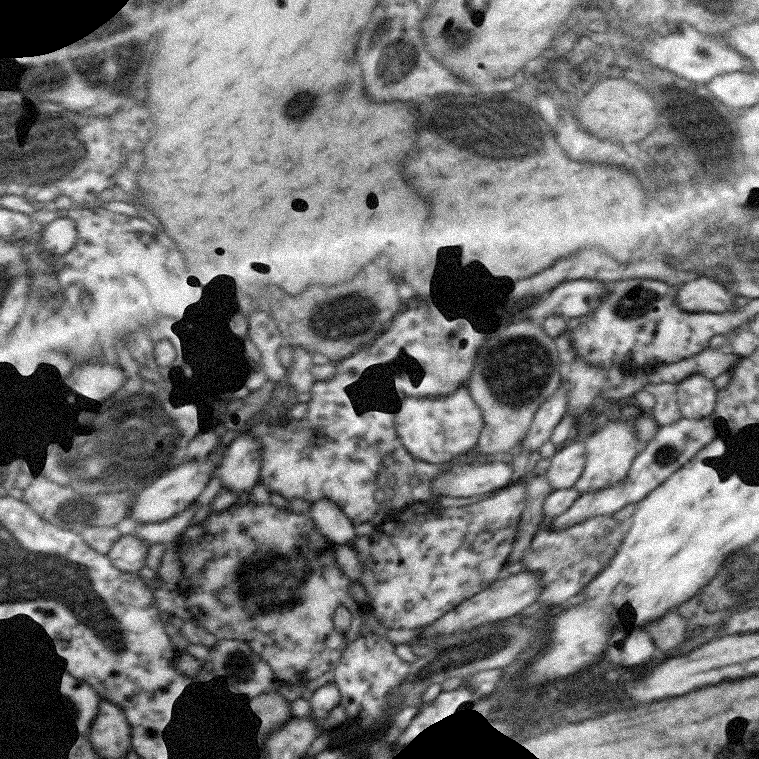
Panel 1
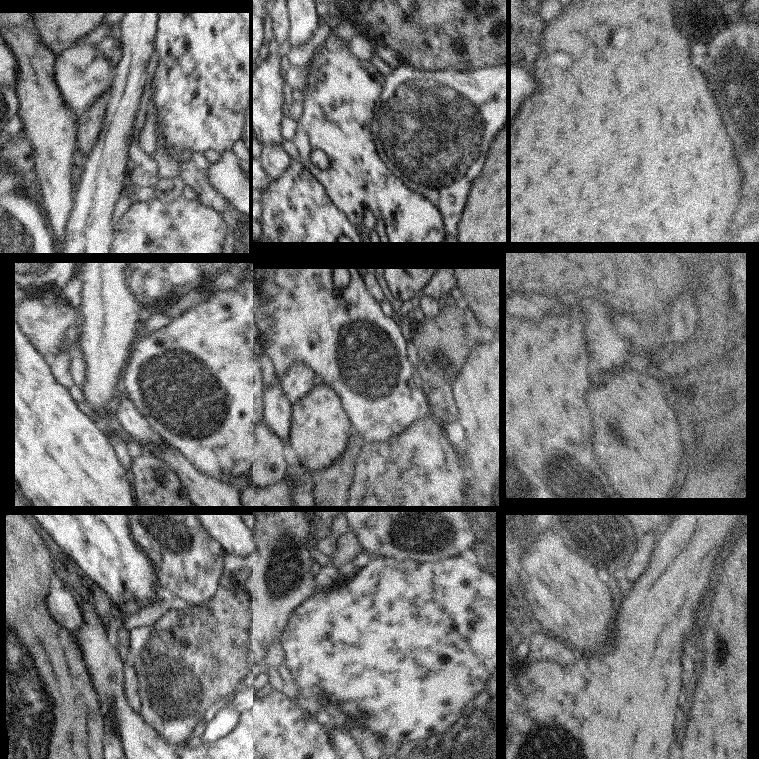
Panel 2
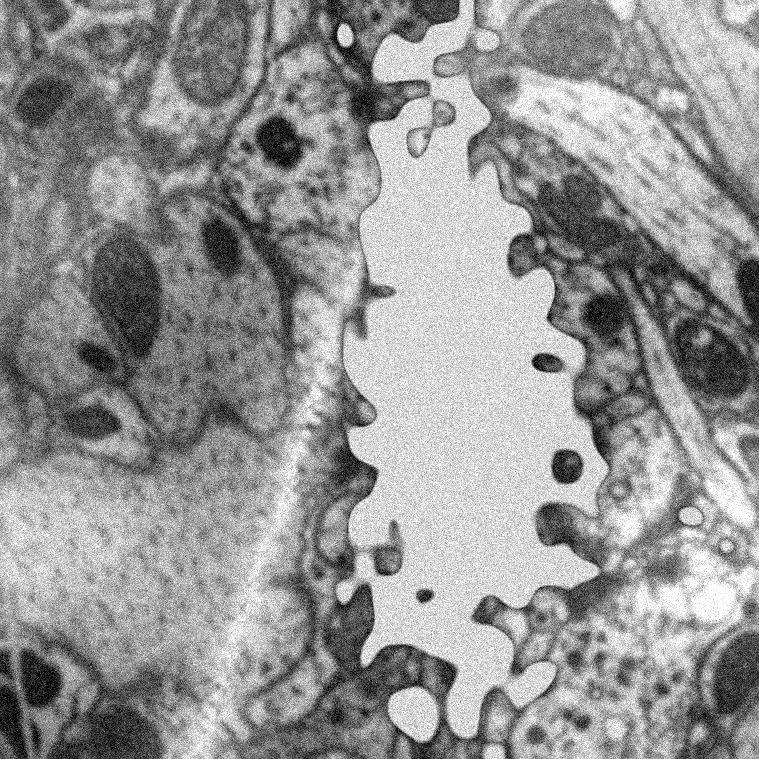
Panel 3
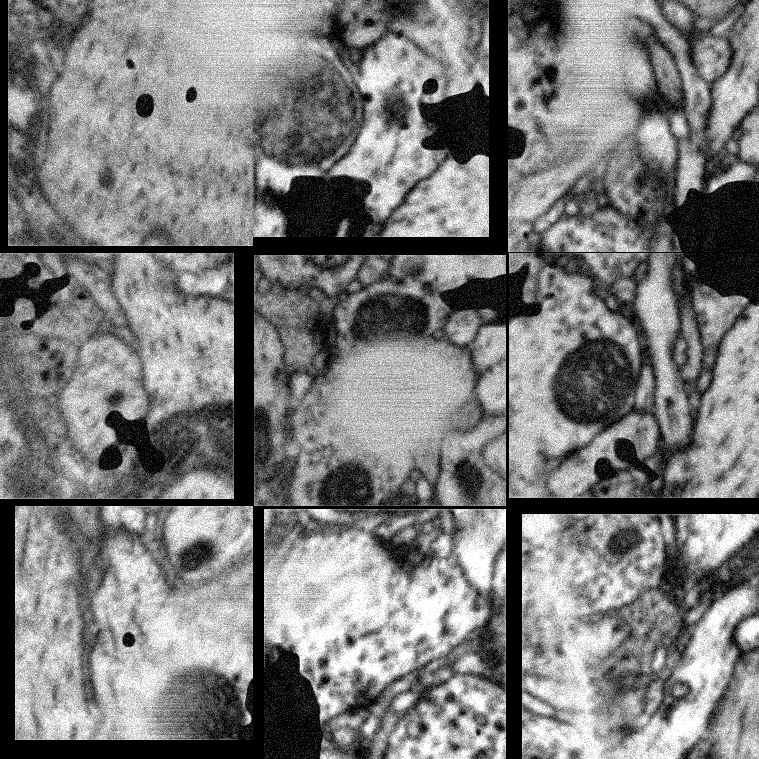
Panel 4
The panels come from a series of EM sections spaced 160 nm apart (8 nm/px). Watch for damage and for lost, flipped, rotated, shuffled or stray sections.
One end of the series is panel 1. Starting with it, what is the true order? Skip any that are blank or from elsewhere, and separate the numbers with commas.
1, 3, 2, 4

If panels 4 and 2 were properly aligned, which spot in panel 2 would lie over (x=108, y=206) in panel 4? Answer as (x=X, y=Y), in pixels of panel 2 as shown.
(x=663, y=209)

